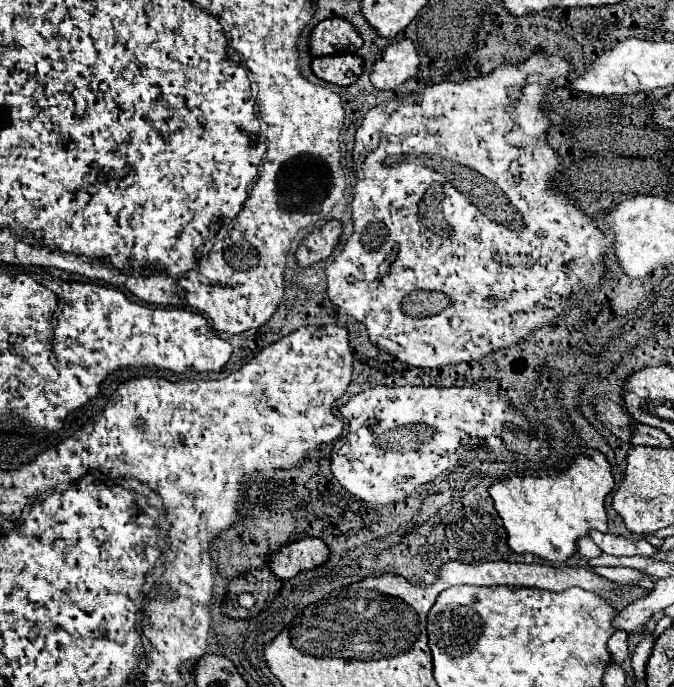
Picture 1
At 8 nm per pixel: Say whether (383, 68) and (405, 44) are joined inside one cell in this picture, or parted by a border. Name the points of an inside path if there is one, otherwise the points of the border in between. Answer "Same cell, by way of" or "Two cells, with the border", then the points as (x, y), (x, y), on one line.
Same cell, by way of (394, 65)

